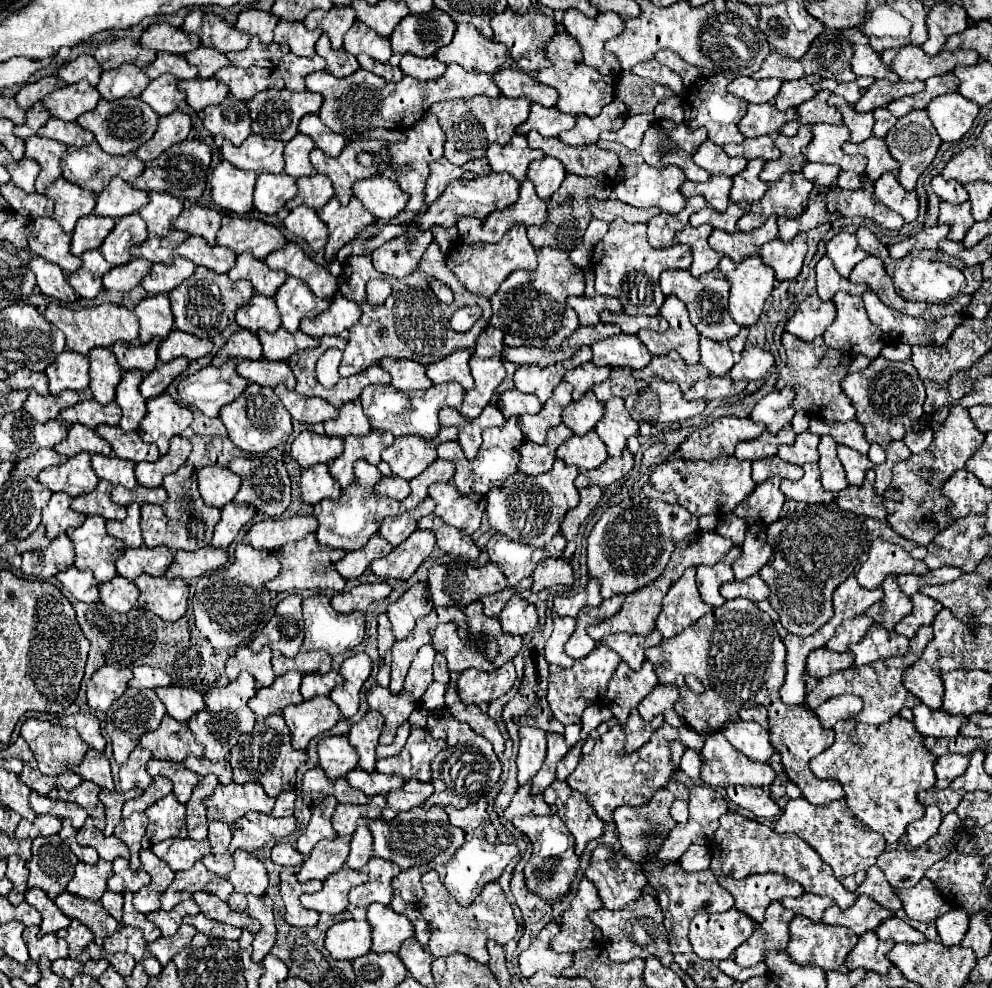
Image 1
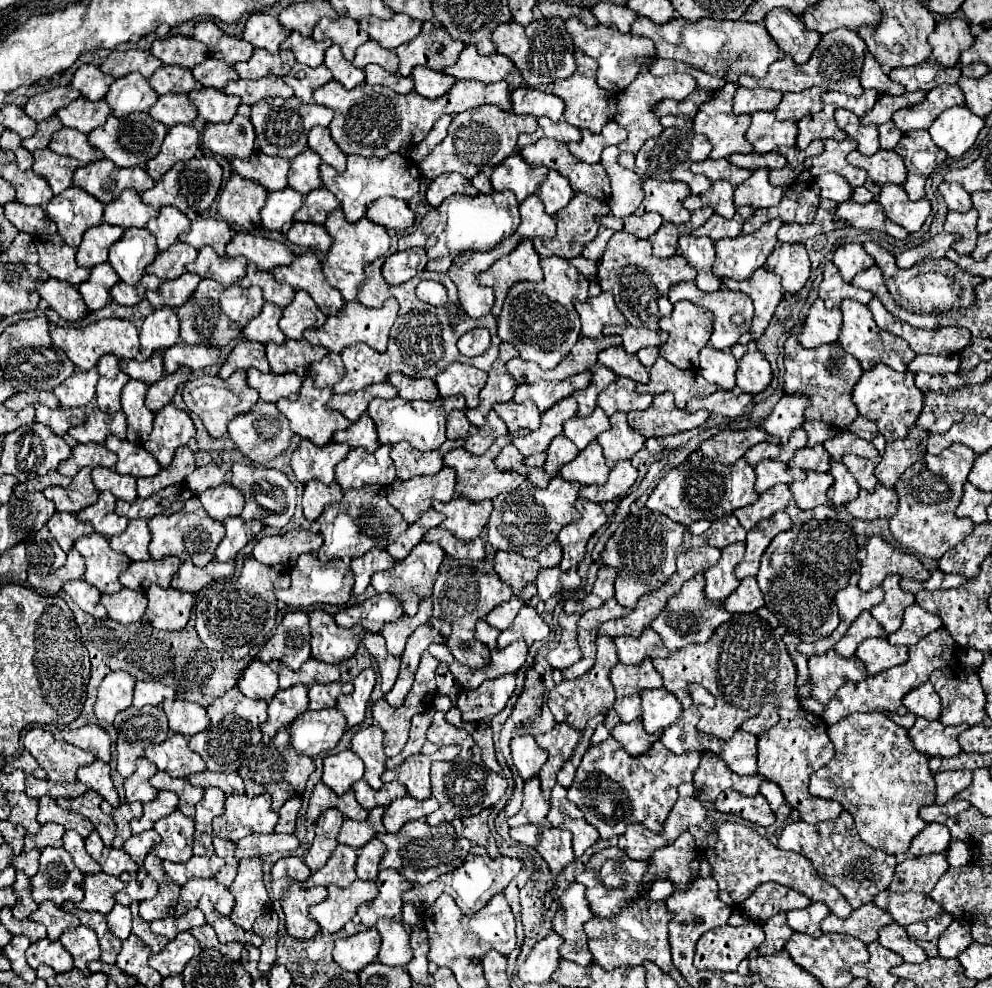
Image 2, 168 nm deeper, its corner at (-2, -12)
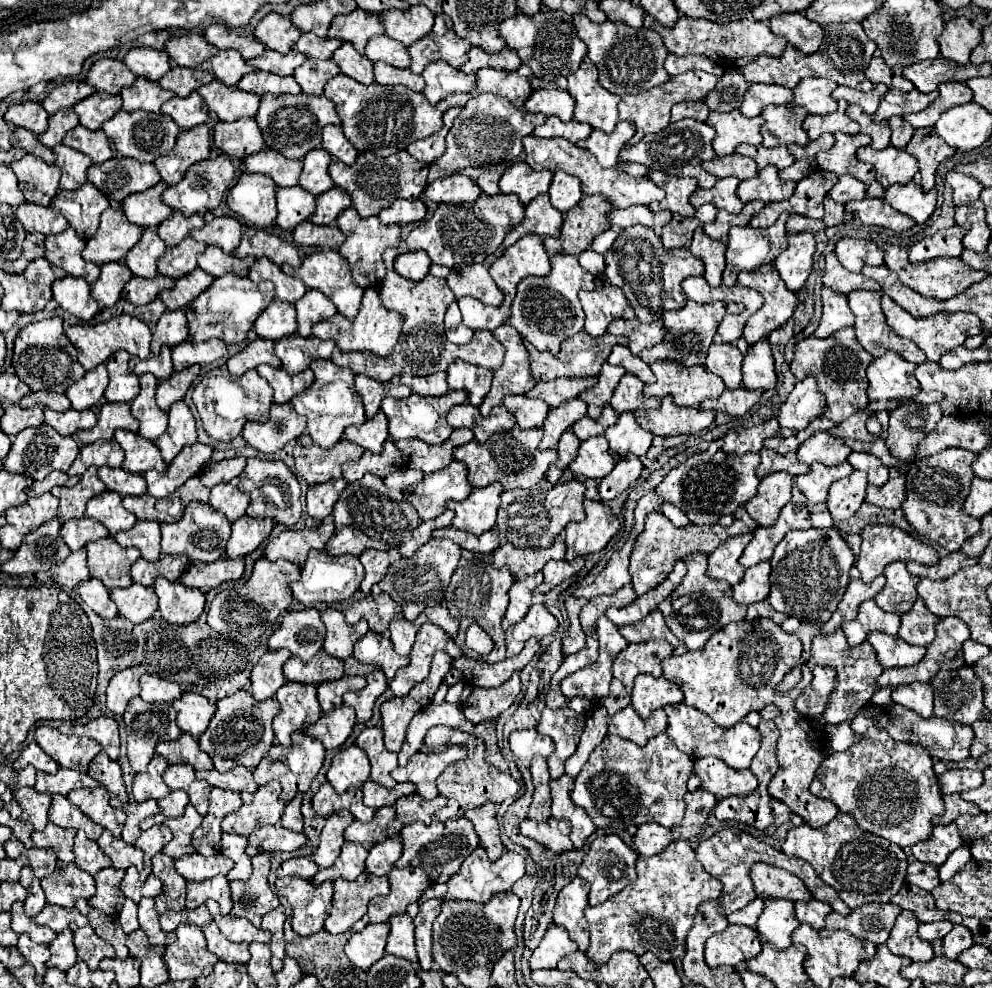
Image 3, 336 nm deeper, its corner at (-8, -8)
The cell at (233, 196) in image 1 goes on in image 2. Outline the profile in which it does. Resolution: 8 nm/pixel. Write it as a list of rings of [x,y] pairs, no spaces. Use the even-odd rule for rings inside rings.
[[[233,174],[219,196],[219,214],[225,222],[237,224],[243,230],[261,228],[259,212],[265,206],[267,190],[253,180]]]

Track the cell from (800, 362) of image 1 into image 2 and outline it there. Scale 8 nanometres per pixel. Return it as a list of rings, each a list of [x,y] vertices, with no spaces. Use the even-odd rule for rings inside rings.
[[[789,336],[785,342],[785,392],[803,392],[809,398],[807,418],[819,420],[825,416],[825,424],[847,428],[851,420],[859,416],[851,392],[857,380],[861,378],[863,368],[855,356],[849,356],[841,344],[825,344],[813,350],[803,348],[795,336]]]

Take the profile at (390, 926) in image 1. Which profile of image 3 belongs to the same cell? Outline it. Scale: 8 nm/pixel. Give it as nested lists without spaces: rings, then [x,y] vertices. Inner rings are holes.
[[[397,914],[397,916],[391,916],[389,924],[391,924],[391,932],[389,932],[385,952],[405,958],[405,960],[411,960],[411,962],[417,962],[413,920],[407,914]]]

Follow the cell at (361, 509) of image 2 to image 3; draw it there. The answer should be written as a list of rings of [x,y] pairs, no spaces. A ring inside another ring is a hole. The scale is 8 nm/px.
[[[371,474],[363,476],[357,482],[347,484],[347,488],[341,492],[333,508],[333,520],[335,520],[335,534],[325,546],[325,552],[331,556],[341,556],[341,554],[359,556],[367,548],[375,550],[397,548],[399,544],[411,540],[411,532],[421,524],[415,508],[407,504],[403,494],[399,490],[387,488],[381,478]]]

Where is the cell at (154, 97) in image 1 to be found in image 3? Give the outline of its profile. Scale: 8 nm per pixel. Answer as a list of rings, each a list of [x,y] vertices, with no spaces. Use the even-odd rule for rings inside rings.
[[[191,92],[187,98],[171,98],[161,106],[161,112],[171,116],[183,130],[203,124],[209,118],[209,108],[199,92]]]

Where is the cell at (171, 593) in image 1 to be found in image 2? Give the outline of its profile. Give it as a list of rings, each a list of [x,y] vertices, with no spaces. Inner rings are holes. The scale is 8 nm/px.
[[[149,586],[147,588],[149,606],[145,612],[145,620],[153,624],[157,630],[183,630],[189,622],[193,596],[189,592],[181,592],[175,588]]]

